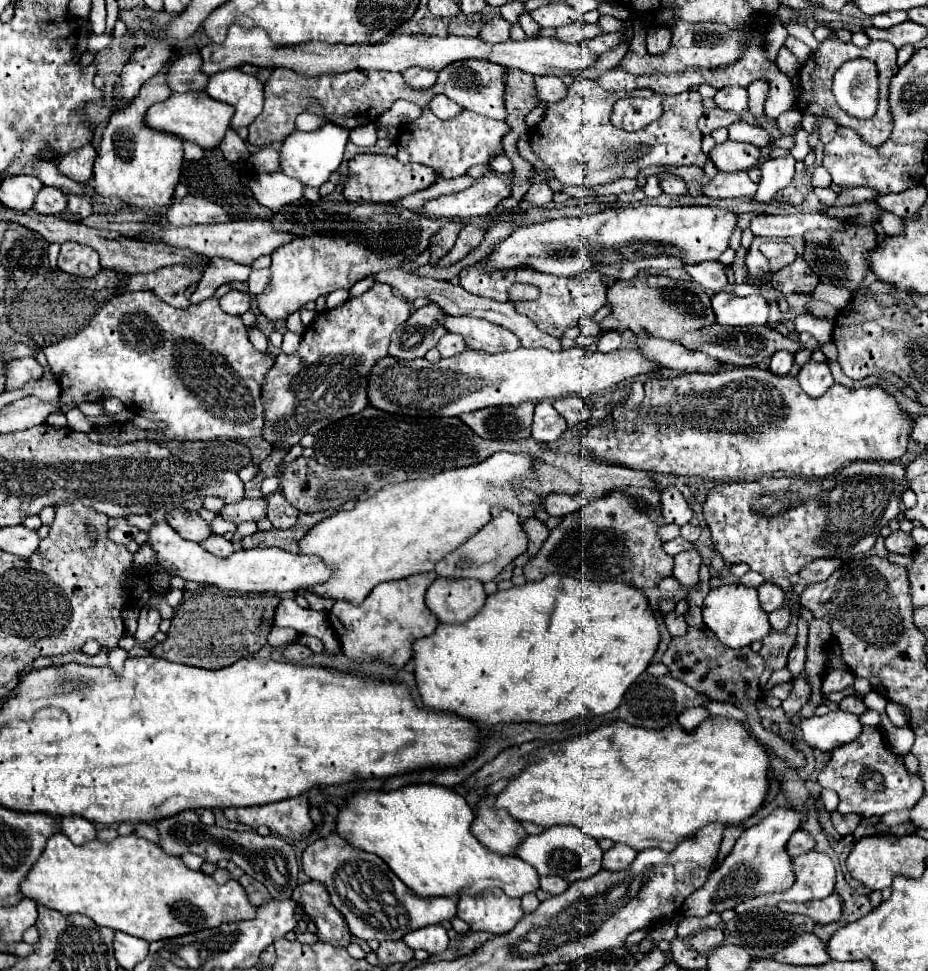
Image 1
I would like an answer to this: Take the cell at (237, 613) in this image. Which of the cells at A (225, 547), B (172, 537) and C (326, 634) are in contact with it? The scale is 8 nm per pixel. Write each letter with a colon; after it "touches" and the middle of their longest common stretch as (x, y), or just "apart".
A: apart
B: touches (261, 593)
C: touches (274, 612)

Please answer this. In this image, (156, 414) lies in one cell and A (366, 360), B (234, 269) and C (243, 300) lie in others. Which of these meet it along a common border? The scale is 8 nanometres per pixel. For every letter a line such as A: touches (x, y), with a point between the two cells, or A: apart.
A: touches (260, 396)
B: touches (200, 303)
C: touches (224, 311)

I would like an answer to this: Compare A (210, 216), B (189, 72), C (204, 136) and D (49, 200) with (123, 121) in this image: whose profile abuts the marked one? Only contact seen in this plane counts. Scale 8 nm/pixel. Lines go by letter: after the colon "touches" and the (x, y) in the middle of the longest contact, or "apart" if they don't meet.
A: touches (167, 208)
B: touches (166, 81)
C: touches (159, 130)
D: apart

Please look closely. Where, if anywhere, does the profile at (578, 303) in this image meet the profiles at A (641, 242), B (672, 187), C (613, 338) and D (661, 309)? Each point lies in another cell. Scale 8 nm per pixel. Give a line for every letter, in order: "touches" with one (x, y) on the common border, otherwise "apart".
A: touches (572, 276)
B: apart
C: apart
D: touches (605, 297)

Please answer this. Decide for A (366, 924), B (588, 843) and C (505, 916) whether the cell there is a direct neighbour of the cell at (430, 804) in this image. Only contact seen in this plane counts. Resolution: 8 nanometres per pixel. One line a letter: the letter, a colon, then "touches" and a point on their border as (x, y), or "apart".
A: touches (392, 869)
B: touches (528, 864)
C: touches (487, 891)

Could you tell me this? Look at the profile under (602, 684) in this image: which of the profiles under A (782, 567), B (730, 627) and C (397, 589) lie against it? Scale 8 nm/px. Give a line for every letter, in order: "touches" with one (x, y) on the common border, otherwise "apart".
A: apart
B: apart
C: touches (421, 638)

